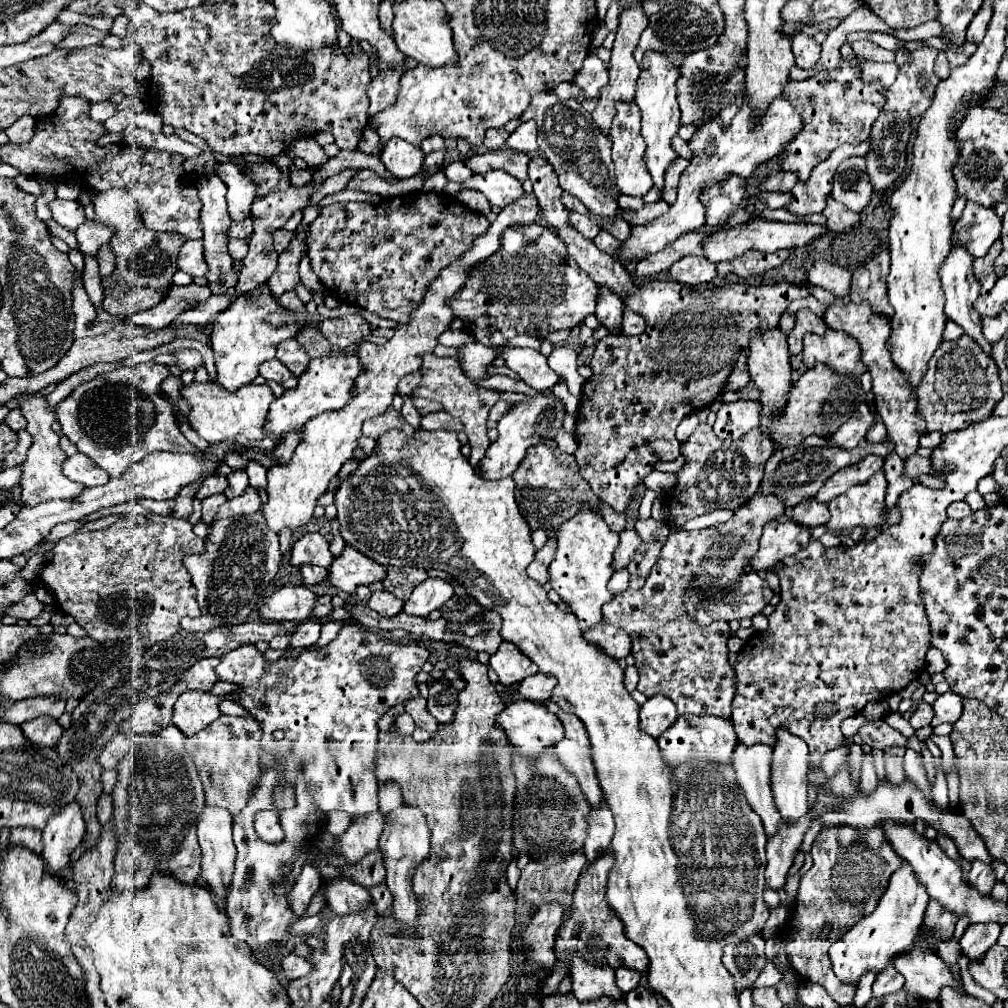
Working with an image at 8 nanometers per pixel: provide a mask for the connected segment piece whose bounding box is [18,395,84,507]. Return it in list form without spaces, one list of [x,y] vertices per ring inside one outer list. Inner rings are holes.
[[[24,395],[18,397],[20,401],[20,409],[28,421],[26,431],[32,435],[34,443],[28,449],[28,457],[24,463],[24,473],[22,473],[22,495],[20,501],[24,503],[24,507],[34,507],[38,503],[50,501],[50,499],[68,499],[74,501],[76,497],[82,495],[84,485],[78,485],[76,481],[70,481],[64,473],[62,473],[62,465],[66,461],[66,453],[58,447],[58,435],[52,431],[52,423],[56,421],[56,415],[46,411],[46,399],[40,395]]]

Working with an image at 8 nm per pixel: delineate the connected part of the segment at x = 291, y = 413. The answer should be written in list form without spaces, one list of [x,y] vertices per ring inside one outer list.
[[[330,351],[328,355],[312,359],[308,369],[300,375],[298,387],[290,389],[290,391],[284,391],[284,395],[278,397],[270,405],[268,423],[266,423],[266,433],[268,435],[262,441],[254,441],[254,445],[258,445],[260,449],[270,449],[270,445],[274,445],[274,441],[282,433],[288,433],[292,429],[300,429],[308,419],[312,419],[312,417],[316,417],[324,411],[342,409],[342,405],[346,405],[352,399],[352,391],[356,387],[356,377],[364,371],[366,369],[362,367],[358,353],[350,355],[346,351]]]

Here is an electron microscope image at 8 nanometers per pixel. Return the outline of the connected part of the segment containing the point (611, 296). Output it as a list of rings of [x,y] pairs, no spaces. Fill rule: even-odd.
[[[600,287],[600,297],[598,297],[598,309],[596,317],[606,327],[610,333],[612,331],[622,331],[622,299],[616,293],[610,293],[606,287]]]

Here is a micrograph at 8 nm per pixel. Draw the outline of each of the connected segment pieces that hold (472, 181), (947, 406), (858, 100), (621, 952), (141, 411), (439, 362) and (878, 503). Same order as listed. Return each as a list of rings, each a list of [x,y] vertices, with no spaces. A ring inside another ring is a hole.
[[[490,171],[486,175],[472,175],[464,183],[450,181],[444,191],[448,195],[456,195],[464,187],[482,191],[488,197],[490,205],[496,205],[496,207],[506,207],[524,195],[522,181],[518,181],[516,177],[512,177],[510,173],[504,173],[504,171]]]
[[[962,335],[956,341],[942,341],[930,359],[926,377],[916,391],[918,395],[918,415],[926,421],[926,431],[950,433],[966,429],[970,423],[988,419],[1004,397],[1002,383],[998,377],[998,367],[994,359],[986,357],[972,337]]]
[[[841,57],[838,68],[832,71],[820,71],[816,77],[802,81],[789,80],[788,85],[785,87],[782,95],[790,97],[790,103],[793,107],[812,107],[804,113],[804,129],[802,133],[784,149],[780,165],[784,171],[794,171],[798,173],[798,177],[802,181],[806,181],[810,177],[810,171],[822,163],[838,145],[842,143],[858,143],[864,141],[866,137],[870,137],[870,129],[872,123],[876,121],[876,117],[880,115],[884,103],[886,103],[886,89],[880,83],[864,83],[861,79],[861,72],[858,66],[853,66],[851,62]],[[812,95],[812,103],[806,103],[806,97]]]
[[[608,851],[594,865],[588,865],[582,871],[576,891],[574,891],[572,905],[570,905],[572,917],[562,925],[560,937],[556,941],[556,957],[562,961],[570,961],[568,951],[580,951],[588,961],[590,959],[596,961],[596,965],[608,963],[614,969],[624,965],[624,967],[644,973],[648,969],[648,957],[646,957],[644,949],[640,949],[640,945],[636,945],[634,941],[630,941],[624,935],[622,921],[606,903],[606,883],[608,883],[608,873],[614,867],[614,859],[616,859],[614,853]]]
[[[148,361],[142,365],[124,365],[114,373],[104,373],[102,377],[80,385],[62,401],[62,405],[58,405],[56,415],[62,433],[110,477],[120,477],[120,473],[152,451],[194,453],[200,457],[202,453],[182,435],[172,403],[164,399],[160,385],[166,377],[170,377],[168,365]],[[122,417],[126,417],[126,425],[122,425]]]
[[[426,353],[424,357],[424,365],[422,365],[422,381],[420,385],[412,391],[412,395],[418,395],[418,397],[424,397],[424,399],[432,399],[432,401],[438,401],[442,403],[444,411],[456,419],[462,421],[464,425],[464,431],[468,435],[468,443],[470,443],[470,465],[478,471],[480,469],[480,461],[484,459],[484,453],[490,445],[488,441],[488,435],[486,435],[486,421],[488,421],[488,411],[490,407],[498,401],[498,395],[490,389],[480,389],[476,387],[462,371],[460,367],[460,361],[458,359],[442,359],[442,357],[436,357],[434,353]]]
[[[876,473],[866,485],[852,487],[844,495],[838,495],[828,503],[832,517],[824,527],[838,539],[842,537],[842,533],[848,533],[850,537],[856,527],[862,527],[866,531],[878,527],[886,519],[884,495],[886,477],[884,473]]]

